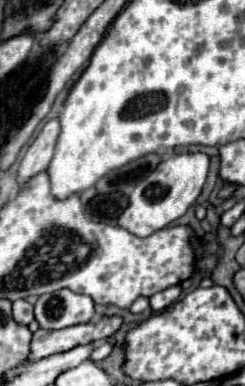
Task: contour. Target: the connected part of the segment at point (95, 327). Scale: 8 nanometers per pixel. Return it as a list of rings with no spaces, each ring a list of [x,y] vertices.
[[[104,316],[86,324],[76,324],[62,330],[38,330],[34,332],[30,360],[40,360],[58,352],[68,352],[82,344],[92,344],[114,336],[122,326],[122,316]]]

